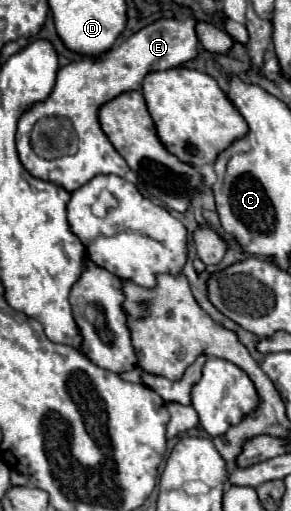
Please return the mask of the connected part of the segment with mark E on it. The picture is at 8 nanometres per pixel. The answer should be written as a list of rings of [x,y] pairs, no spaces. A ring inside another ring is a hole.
[[[187,16],[185,20],[177,20],[177,18],[155,20],[155,22],[147,24],[145,28],[141,28],[139,32],[135,32],[125,42],[113,46],[105,56],[85,58],[85,60],[71,62],[65,68],[61,68],[57,72],[57,82],[55,82],[51,96],[45,102],[31,106],[17,124],[17,152],[19,152],[23,166],[35,178],[55,182],[69,192],[75,192],[87,180],[91,180],[93,176],[99,176],[99,174],[125,176],[129,172],[129,166],[119,156],[119,152],[113,148],[113,144],[109,142],[105,132],[101,130],[99,108],[123,92],[139,90],[143,78],[149,72],[177,68],[177,66],[183,66],[183,64],[191,62],[193,58],[197,58],[197,48],[199,48],[199,38],[197,38],[197,30],[195,30],[197,22],[199,20],[195,16]],[[47,116],[67,116],[69,120],[73,120],[75,132],[79,136],[79,152],[75,156],[63,156],[63,158],[55,158],[55,160],[43,160],[43,158],[35,156],[35,152],[31,150],[31,144],[29,144],[29,134],[31,134],[33,124]]]

